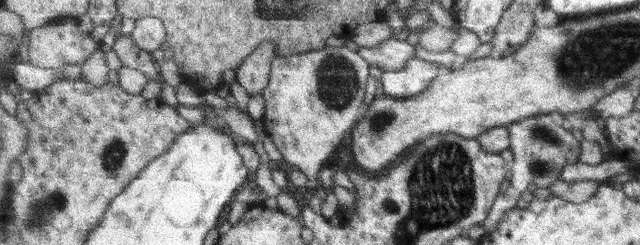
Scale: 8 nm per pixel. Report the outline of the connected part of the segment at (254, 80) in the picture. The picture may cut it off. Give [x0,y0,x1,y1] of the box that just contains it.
[235,43,276,96]

